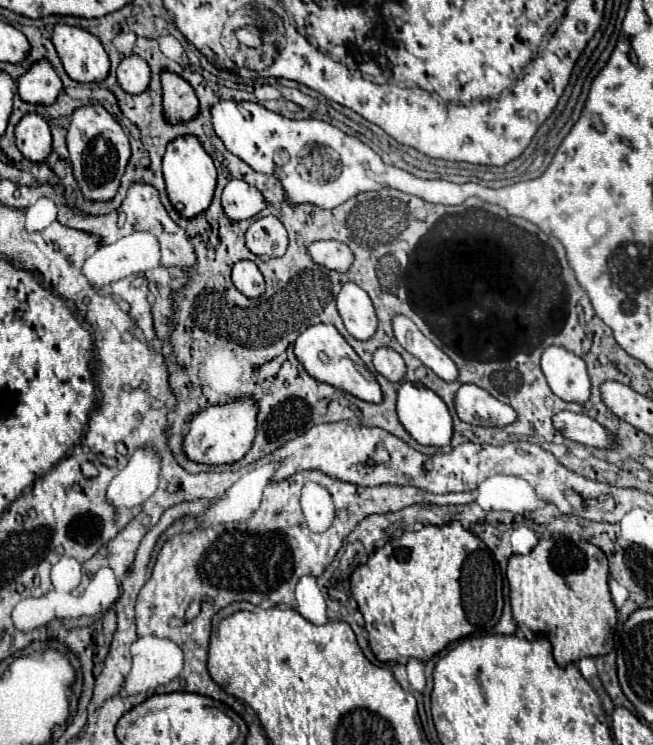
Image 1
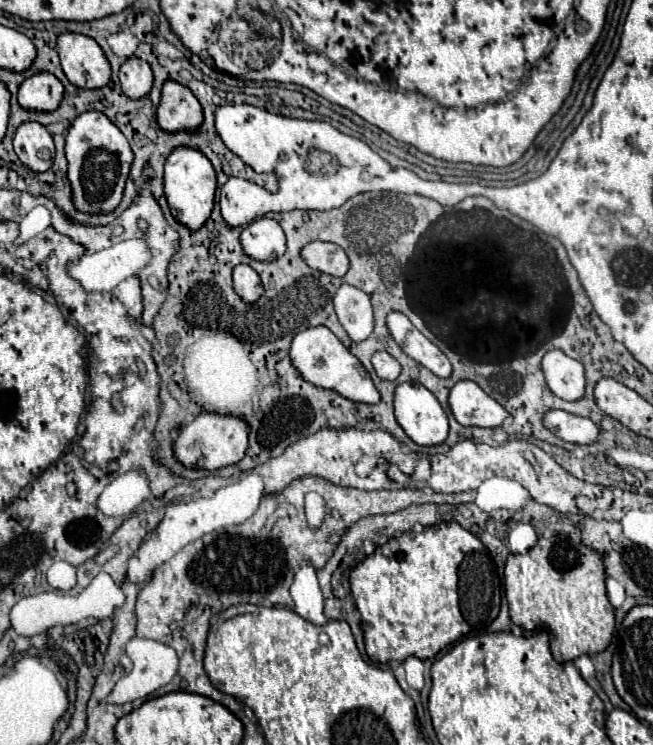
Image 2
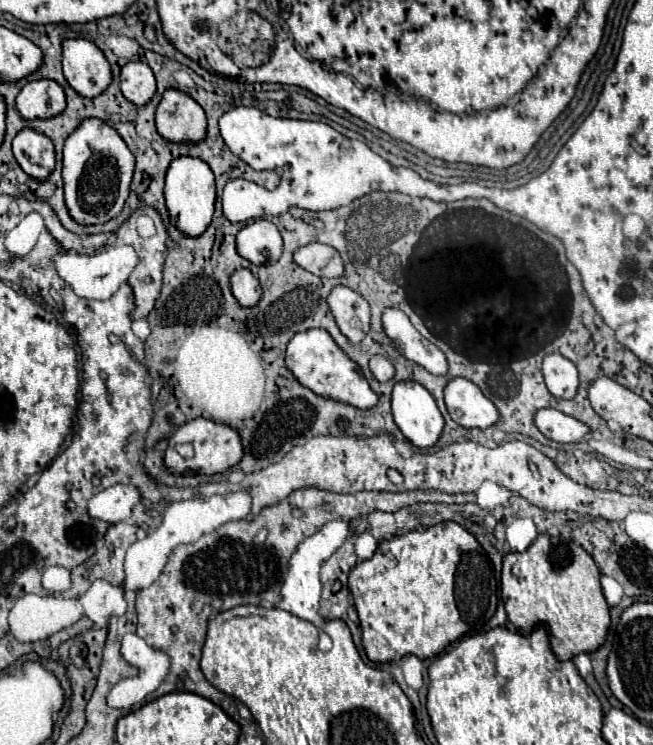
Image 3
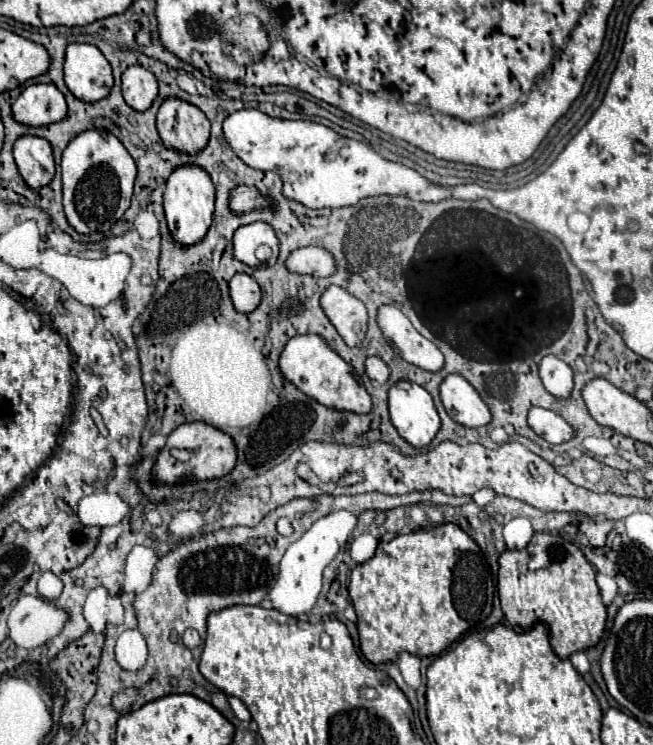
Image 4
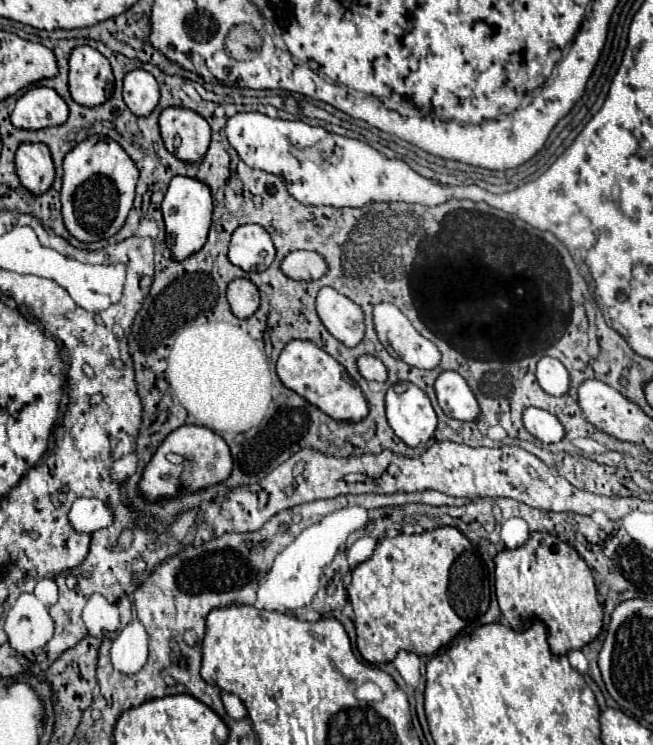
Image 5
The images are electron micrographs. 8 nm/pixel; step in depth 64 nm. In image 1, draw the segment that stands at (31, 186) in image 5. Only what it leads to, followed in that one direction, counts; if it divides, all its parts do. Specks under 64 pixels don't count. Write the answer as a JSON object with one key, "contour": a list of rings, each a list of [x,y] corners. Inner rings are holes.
{"contour":[[[26,114],[16,126],[16,146],[26,160],[42,164],[52,152],[52,136],[48,122],[38,114]]]}

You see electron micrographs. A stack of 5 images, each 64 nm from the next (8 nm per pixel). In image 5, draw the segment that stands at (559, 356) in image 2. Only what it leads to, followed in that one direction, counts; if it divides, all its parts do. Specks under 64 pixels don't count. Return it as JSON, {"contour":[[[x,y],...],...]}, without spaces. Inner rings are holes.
{"contour":[[[544,356],[538,364],[536,364],[536,380],[540,384],[540,388],[550,394],[550,396],[562,396],[568,392],[568,372],[562,366],[562,362],[558,362],[556,358]]]}

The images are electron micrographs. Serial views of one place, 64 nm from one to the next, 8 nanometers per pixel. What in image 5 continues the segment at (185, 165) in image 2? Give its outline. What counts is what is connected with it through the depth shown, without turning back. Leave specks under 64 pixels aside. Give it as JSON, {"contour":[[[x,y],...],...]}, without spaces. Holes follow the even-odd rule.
{"contour":[[[186,176],[172,178],[162,202],[162,216],[166,224],[166,246],[170,250],[172,260],[180,262],[192,256],[192,252],[200,252],[200,248],[206,244],[212,220],[212,196],[208,186]]]}

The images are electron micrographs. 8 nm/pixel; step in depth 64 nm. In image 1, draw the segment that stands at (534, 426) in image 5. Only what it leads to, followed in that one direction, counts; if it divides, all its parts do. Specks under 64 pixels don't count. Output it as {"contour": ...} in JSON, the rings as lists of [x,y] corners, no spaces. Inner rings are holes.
{"contour":[[[558,412],[554,418],[554,428],[560,430],[566,438],[586,444],[586,446],[596,446],[596,448],[606,448],[614,436],[602,428],[602,424],[598,424],[594,418],[586,416],[586,414],[574,414],[574,412]]]}

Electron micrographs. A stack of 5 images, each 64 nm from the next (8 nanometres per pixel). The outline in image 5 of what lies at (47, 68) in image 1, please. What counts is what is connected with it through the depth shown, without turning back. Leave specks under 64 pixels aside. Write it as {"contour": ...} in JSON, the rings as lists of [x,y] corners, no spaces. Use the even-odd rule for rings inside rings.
{"contour":[[[38,86],[16,102],[10,118],[14,128],[42,130],[64,124],[64,120],[68,120],[68,106],[52,88]]]}

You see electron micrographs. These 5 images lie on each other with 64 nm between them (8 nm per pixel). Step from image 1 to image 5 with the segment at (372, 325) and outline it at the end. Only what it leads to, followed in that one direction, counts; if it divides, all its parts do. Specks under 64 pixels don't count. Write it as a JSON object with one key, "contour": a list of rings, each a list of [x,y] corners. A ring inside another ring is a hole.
{"contour":[[[320,288],[318,296],[316,296],[316,312],[324,324],[324,328],[342,344],[346,344],[348,348],[356,346],[362,336],[364,336],[364,314],[360,310],[360,306],[356,306],[350,298],[338,294],[334,288]]]}

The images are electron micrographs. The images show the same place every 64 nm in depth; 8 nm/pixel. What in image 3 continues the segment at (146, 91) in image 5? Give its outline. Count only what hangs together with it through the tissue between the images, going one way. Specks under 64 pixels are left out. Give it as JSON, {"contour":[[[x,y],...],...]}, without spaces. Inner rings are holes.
{"contour":[[[128,62],[120,74],[122,94],[128,102],[136,106],[148,104],[156,94],[156,80],[148,64],[144,62]]]}

